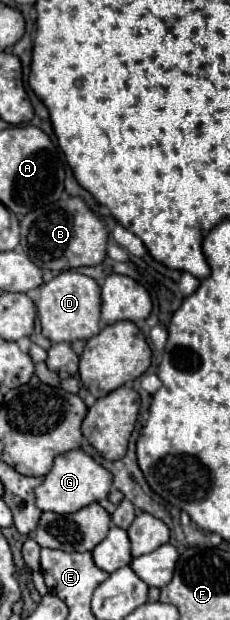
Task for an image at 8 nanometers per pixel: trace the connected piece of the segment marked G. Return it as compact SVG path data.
M67 451L63 455L55 457L53 469L45 475L43 483L35 489L35 501L41 511L53 511L53 513L75 513L81 507L87 507L95 501L101 501L109 495L113 483L111 471L107 471L103 465L99 465L91 455L85 451Z

